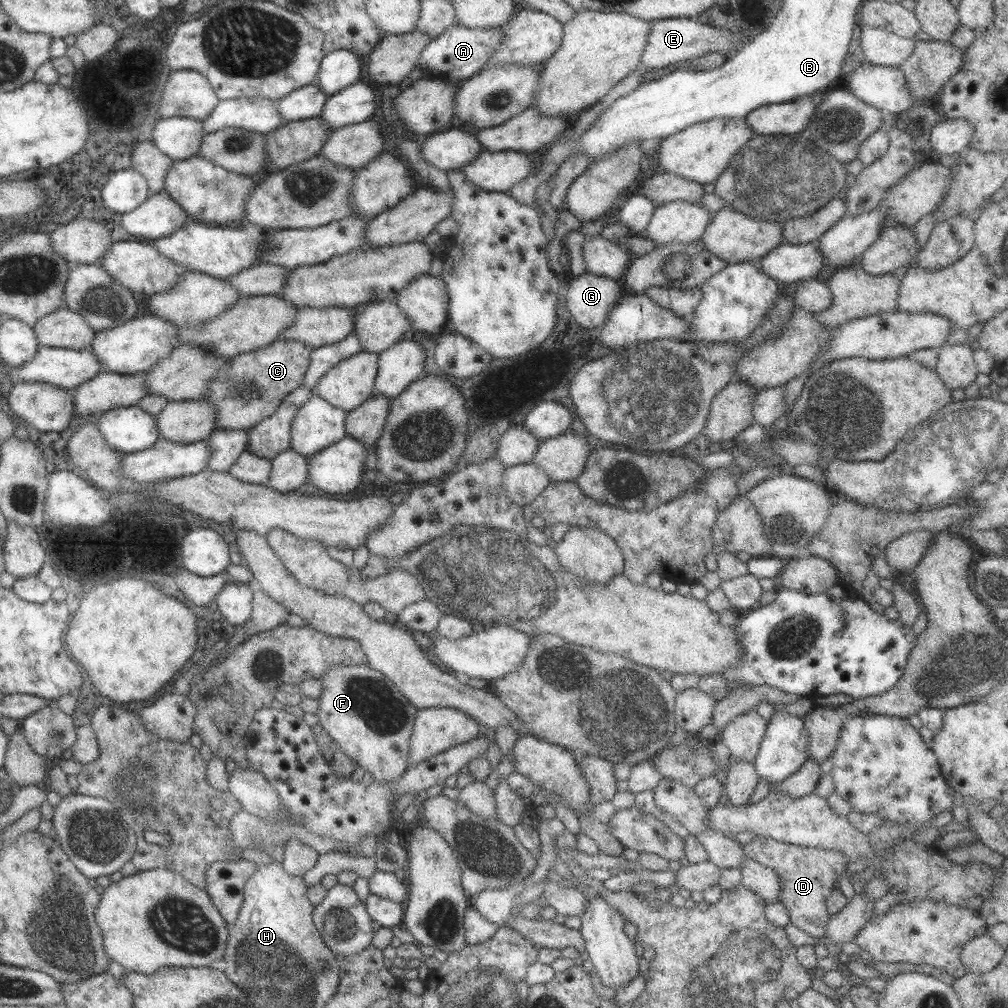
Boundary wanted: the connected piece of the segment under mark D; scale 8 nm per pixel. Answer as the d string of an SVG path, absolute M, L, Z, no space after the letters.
M759 835L741 847L745 857L771 869L777 875L780 884L778 901L788 910L790 924L813 938L825 936L829 918L826 898L838 886L840 876L845 874L847 857L836 850L797 846Z

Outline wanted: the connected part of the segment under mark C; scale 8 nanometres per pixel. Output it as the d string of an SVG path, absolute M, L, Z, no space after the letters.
M277 338L269 346L231 357L199 398L215 406L216 428L250 429L271 416L284 396L302 384L311 351L301 341Z

